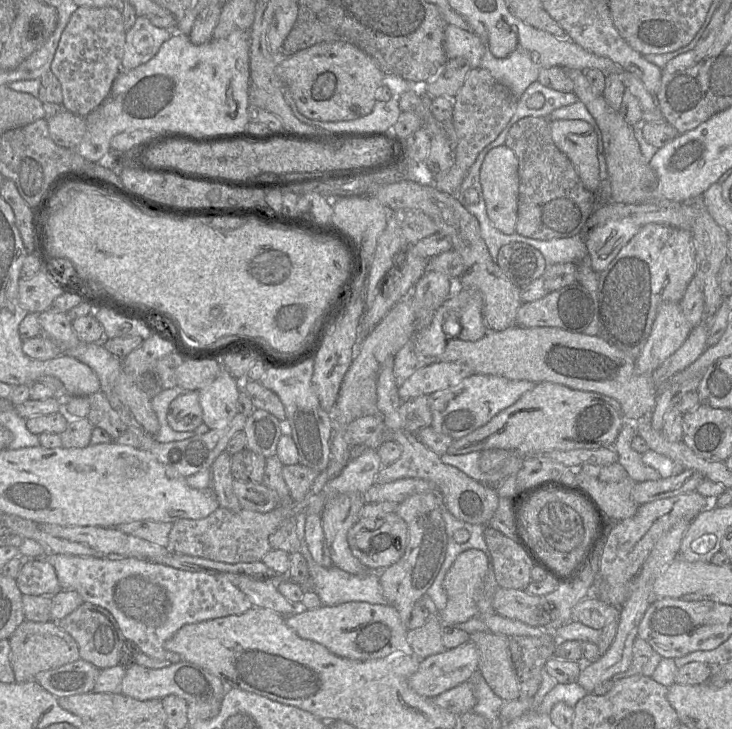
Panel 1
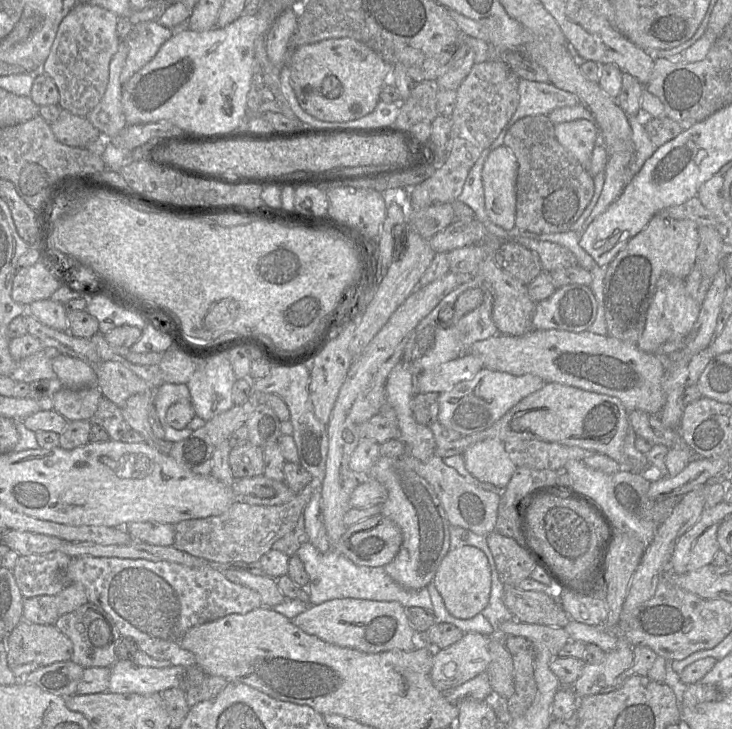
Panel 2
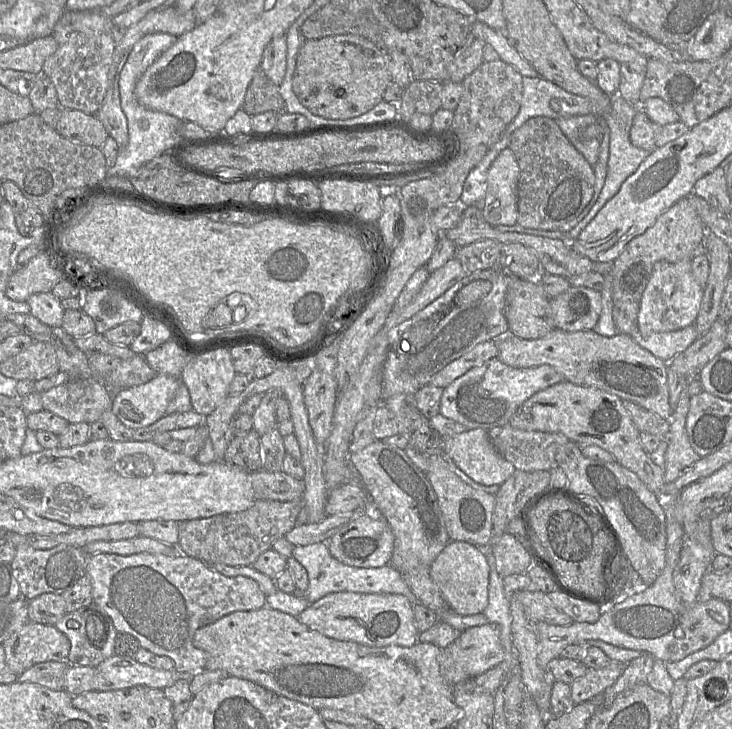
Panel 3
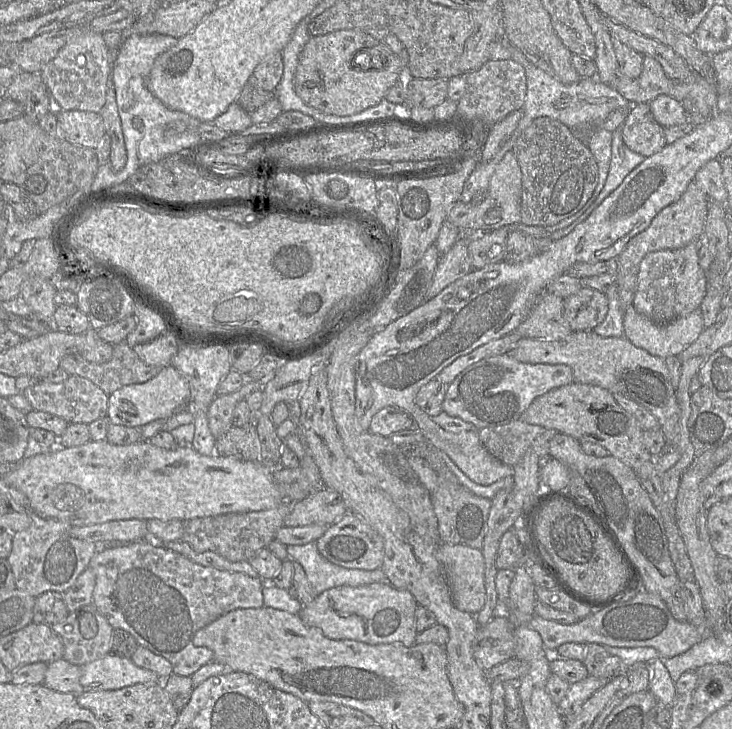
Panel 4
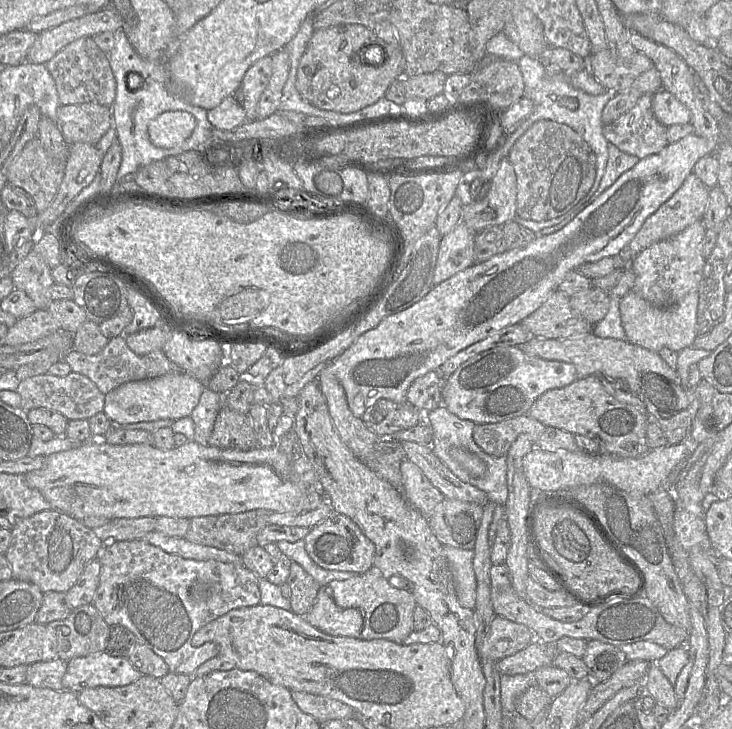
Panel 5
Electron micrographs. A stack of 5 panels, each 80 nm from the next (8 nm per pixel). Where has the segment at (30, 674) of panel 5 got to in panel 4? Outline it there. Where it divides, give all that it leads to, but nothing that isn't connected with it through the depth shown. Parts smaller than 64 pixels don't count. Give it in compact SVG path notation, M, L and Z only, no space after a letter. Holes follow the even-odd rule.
M63 658L47 664L43 684L48 688L74 695L84 691L80 683L81 666L72 664Z

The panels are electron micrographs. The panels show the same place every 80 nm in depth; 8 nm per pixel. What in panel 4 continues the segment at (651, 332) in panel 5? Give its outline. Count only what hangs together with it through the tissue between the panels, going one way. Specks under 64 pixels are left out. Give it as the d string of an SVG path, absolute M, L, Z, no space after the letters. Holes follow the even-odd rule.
M630 305L624 310L623 327L624 336L634 346L644 349L651 355L662 359L668 356L679 355L698 338L704 329L699 308L669 323L658 324L638 313L633 305Z

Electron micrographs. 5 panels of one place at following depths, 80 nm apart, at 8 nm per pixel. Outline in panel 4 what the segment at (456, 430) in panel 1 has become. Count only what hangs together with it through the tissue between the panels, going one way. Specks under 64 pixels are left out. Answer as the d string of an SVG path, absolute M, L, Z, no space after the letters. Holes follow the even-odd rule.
M507 353L491 356L467 367L447 386L442 410L449 416L457 417L473 424L477 430L504 425L519 419L537 397L572 382L573 372L567 365L522 363Z

